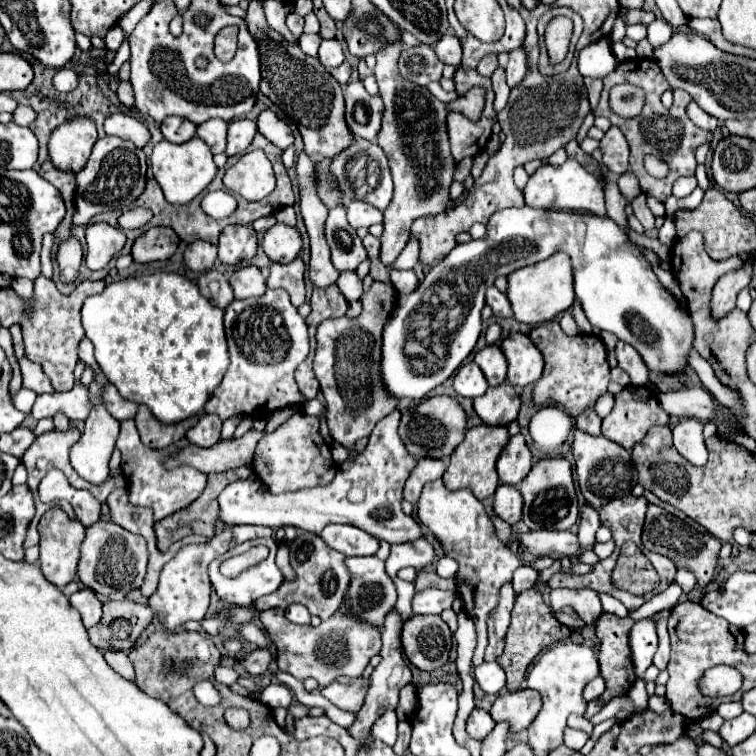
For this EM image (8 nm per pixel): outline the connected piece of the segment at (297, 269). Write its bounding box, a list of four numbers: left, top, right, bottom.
[268,259,304,307]

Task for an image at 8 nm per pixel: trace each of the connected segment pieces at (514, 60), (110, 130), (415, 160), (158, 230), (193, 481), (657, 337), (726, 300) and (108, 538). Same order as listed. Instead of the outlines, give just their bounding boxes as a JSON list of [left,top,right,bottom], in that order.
[[506,49,526,87],[104,113,150,147],[374,43,485,263],[132,227,178,263],[116,419,206,521],[380,209,694,399],[710,257,752,321],[78,519,148,595]]

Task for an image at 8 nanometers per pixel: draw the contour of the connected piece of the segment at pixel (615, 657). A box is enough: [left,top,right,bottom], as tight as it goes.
[584,613,636,717]

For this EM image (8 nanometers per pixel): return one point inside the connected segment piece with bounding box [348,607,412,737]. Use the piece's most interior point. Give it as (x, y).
(392, 674)

